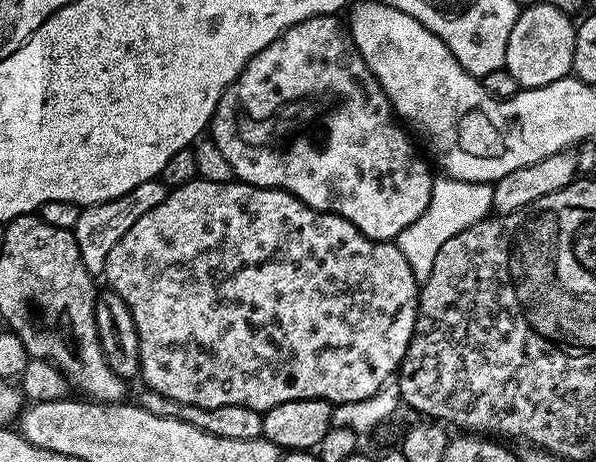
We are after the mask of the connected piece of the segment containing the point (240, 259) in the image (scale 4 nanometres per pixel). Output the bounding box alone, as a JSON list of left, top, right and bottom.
[103,177,421,412]

